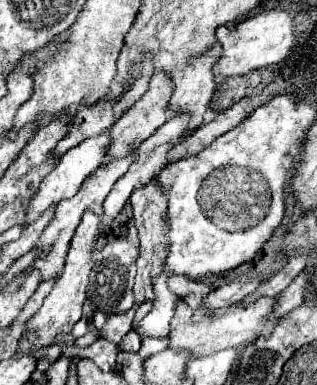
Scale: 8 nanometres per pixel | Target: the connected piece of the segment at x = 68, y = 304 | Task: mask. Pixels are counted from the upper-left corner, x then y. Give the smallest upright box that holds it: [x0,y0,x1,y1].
[20,212,102,360]

